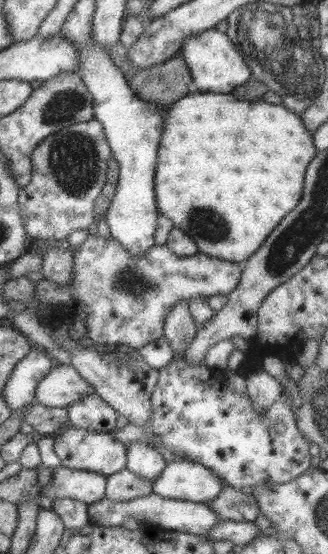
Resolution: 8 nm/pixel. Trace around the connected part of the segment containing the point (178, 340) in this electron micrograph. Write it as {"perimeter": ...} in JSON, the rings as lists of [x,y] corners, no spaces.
{"perimeter":[[[183,301],[174,304],[165,317],[162,332],[169,347],[173,351],[183,351],[193,341],[196,332],[195,322],[188,311],[188,303]]]}

